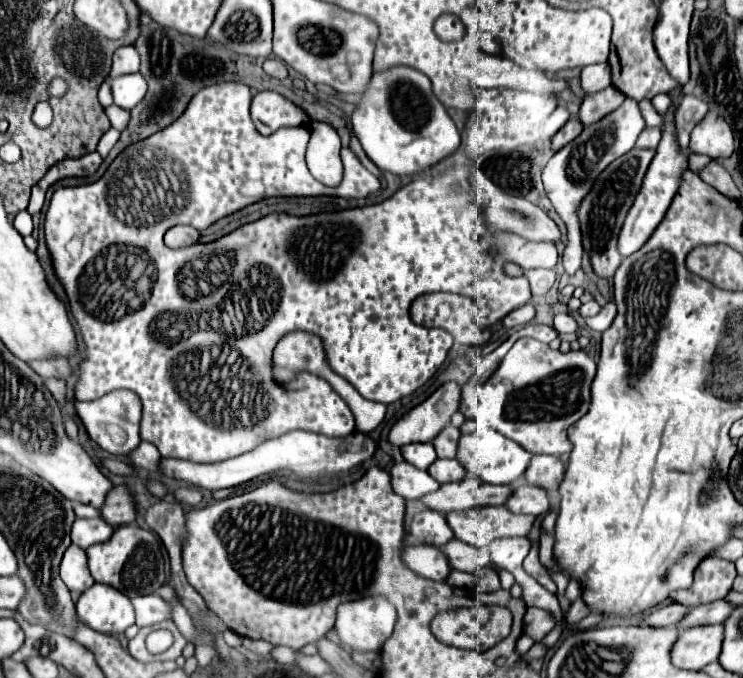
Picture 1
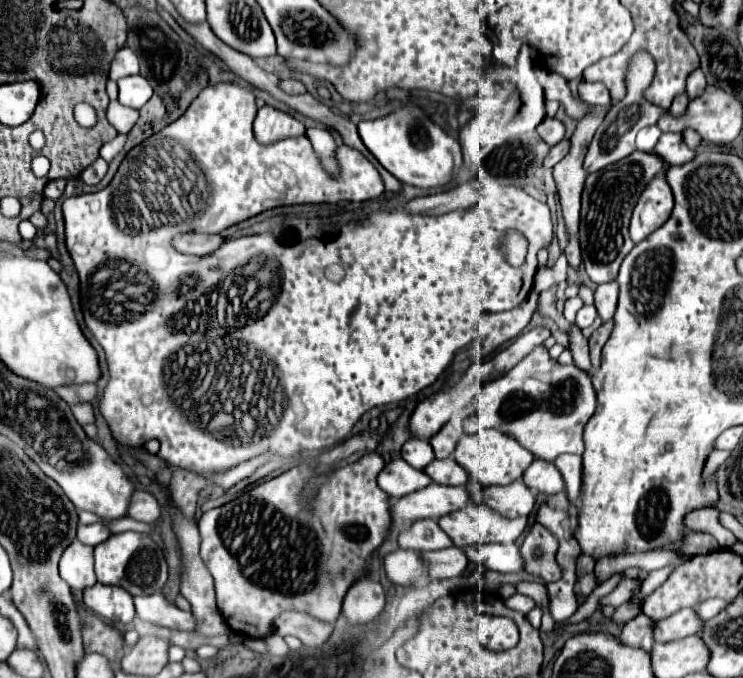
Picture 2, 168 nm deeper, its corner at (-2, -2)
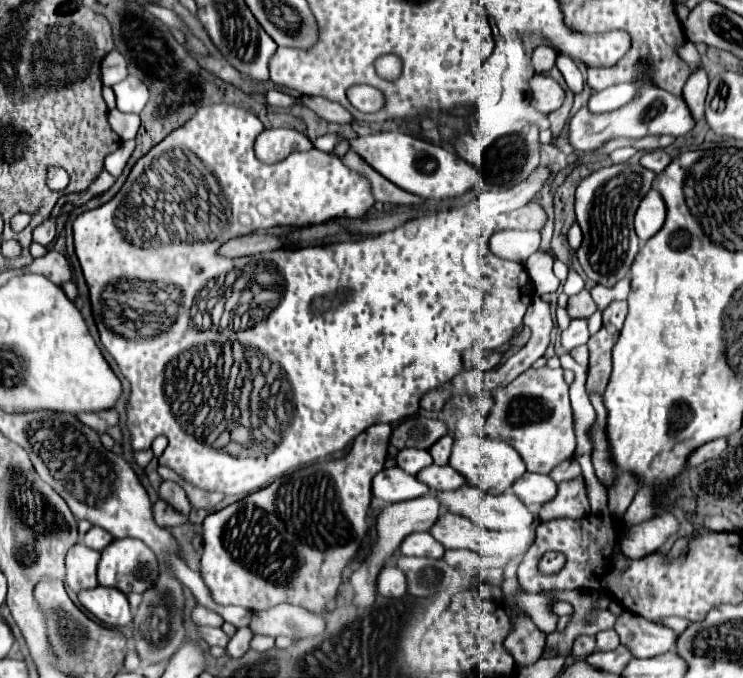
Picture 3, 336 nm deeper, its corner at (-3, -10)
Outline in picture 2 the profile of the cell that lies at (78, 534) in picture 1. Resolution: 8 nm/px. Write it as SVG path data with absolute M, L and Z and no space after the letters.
M89 524L89 526L79 526L77 528L77 540L87 544L87 546L97 546L105 542L111 536L111 532L103 524Z

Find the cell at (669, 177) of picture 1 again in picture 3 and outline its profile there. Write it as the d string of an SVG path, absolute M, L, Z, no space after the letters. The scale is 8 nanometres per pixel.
M650 190L642 198L634 220L640 242L646 242L648 238L652 238L662 228L664 220L666 220L666 206L662 202L662 196L656 190Z

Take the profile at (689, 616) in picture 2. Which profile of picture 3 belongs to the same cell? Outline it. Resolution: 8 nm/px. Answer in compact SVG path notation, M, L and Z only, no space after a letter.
M624 612L614 630L620 636L620 644L630 648L634 658L652 658L658 654L664 654L674 648L676 642L676 632L662 626L654 624L642 616L634 616L632 612Z

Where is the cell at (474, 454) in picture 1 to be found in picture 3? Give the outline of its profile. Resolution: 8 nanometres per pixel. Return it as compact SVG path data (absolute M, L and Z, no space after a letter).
M478 434L454 440L448 464L454 470L458 470L468 480L468 484L472 484L472 486L480 488L484 494L492 494L492 496L504 494L526 472L526 464L522 462L520 454L510 444L506 444L502 440L478 436Z

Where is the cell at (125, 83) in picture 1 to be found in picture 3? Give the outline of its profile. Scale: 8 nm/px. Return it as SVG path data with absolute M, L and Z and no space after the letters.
M126 76L122 82L112 86L120 112L140 114L148 102L148 88L134 76Z

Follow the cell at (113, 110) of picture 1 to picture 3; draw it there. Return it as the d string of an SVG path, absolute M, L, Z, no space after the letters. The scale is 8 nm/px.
M110 110L108 112L108 122L112 130L122 138L122 140L132 140L140 128L140 116L138 114L124 114L120 110Z

